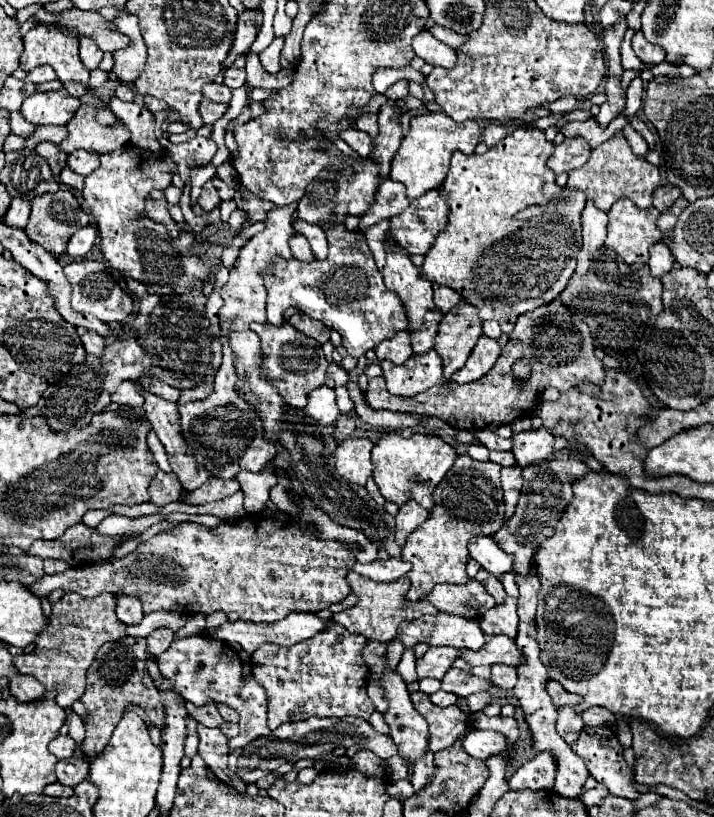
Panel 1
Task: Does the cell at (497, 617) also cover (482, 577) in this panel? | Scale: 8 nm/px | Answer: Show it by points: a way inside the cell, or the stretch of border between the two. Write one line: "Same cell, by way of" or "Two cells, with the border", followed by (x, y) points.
Two cells, with the border (496, 604), (501, 604), (506, 597), (504, 587), (503, 585), (501, 585), (499, 578)

